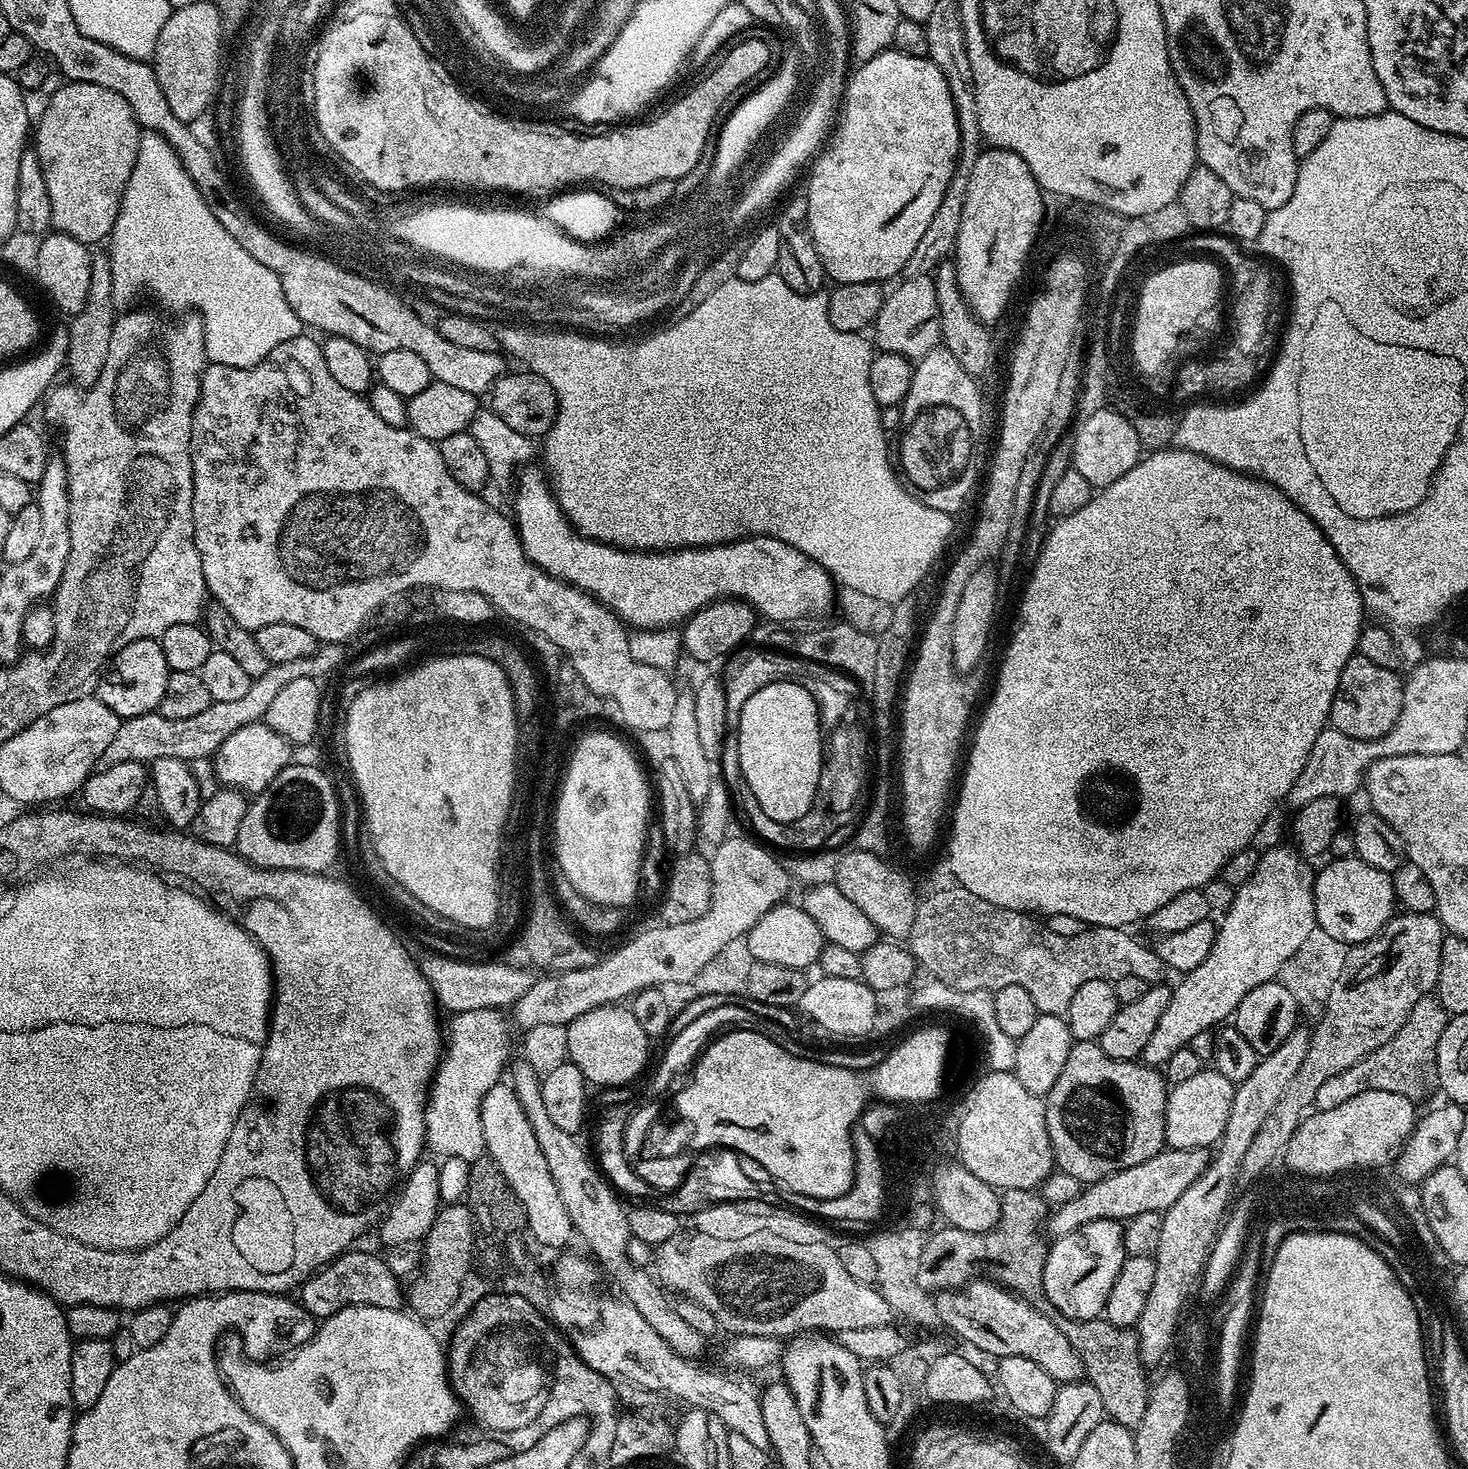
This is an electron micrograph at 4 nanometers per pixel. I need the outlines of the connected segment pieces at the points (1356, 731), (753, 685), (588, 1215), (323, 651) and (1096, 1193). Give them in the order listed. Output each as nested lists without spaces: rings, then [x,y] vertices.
[[[1358,654],[1351,656],[1346,666],[1342,666],[1338,690],[1330,706],[1328,719],[1331,727],[1359,740],[1377,740],[1385,736],[1394,722],[1398,722],[1398,714],[1402,714],[1404,680],[1396,675],[1393,669],[1378,666],[1375,662],[1370,662],[1370,658],[1362,658]]]
[[[741,646],[731,653],[723,661],[724,672],[722,671],[722,679],[724,681],[724,693],[726,694],[726,726],[729,728],[728,733],[724,736],[724,745],[722,746],[722,754],[718,761],[718,768],[724,771],[723,779],[729,785],[735,786],[741,783],[740,763],[738,762],[738,722],[742,718],[742,706],[746,706],[746,702],[750,702],[750,698],[754,694],[758,694],[758,690],[762,690],[762,686],[770,686],[774,682],[782,682],[783,680],[793,680],[794,683],[800,684],[811,695],[814,696],[840,696],[840,680],[832,680],[832,676],[824,676],[824,672],[812,672],[812,663],[807,660],[801,660],[799,656],[793,656],[789,653],[779,650],[773,650],[763,646]]]
[[[523,1058],[517,1059],[517,1064],[514,1064],[510,1068],[510,1076],[512,1072],[510,1087],[514,1090],[530,1122],[530,1128],[534,1130],[534,1136],[538,1138],[542,1158],[546,1158],[550,1178],[554,1178],[554,1186],[558,1186],[558,1198],[562,1198],[562,1206],[566,1214],[570,1214],[575,1235],[581,1236],[588,1243],[587,1251],[594,1257],[595,1263],[616,1279],[617,1286],[624,1291],[623,1299],[631,1303],[635,1310],[646,1318],[651,1329],[662,1338],[663,1342],[666,1342],[678,1355],[689,1361],[695,1361],[698,1358],[696,1356],[704,1352],[706,1338],[698,1334],[698,1330],[693,1330],[679,1316],[675,1303],[670,1299],[669,1293],[660,1287],[655,1275],[651,1271],[636,1267],[627,1258],[627,1240],[632,1235],[625,1205],[620,1205],[621,1197],[604,1179],[593,1157],[589,1153],[588,1156],[584,1153],[583,1146],[576,1141],[577,1137],[573,1133],[562,1130],[550,1118],[550,1114],[546,1114],[546,1102],[542,1102],[541,1073],[536,1072],[530,1062]]]
[[[324,644],[317,647],[313,656],[298,658],[294,662],[282,662],[268,667],[266,674],[252,682],[246,695],[237,700],[213,700],[206,710],[200,711],[195,718],[166,718],[160,711],[147,712],[137,716],[125,716],[120,721],[118,731],[110,741],[110,746],[102,750],[100,768],[114,766],[118,762],[151,762],[157,758],[178,758],[189,762],[215,757],[217,749],[234,730],[263,721],[268,715],[270,702],[287,684],[298,678],[316,680],[327,672],[332,672],[340,664],[345,649],[338,644]]]
[[[1165,1147],[1163,1152],[1154,1154],[1154,1158],[1146,1158],[1146,1162],[1130,1166],[1130,1170],[1115,1172],[1106,1178],[1096,1180],[1093,1184],[1081,1187],[1078,1198],[1059,1205],[1047,1217],[1047,1235],[1059,1238],[1078,1230],[1078,1226],[1086,1226],[1086,1222],[1095,1220],[1127,1222],[1138,1214],[1163,1214],[1170,1206],[1174,1206],[1174,1202],[1178,1202],[1178,1198],[1182,1198],[1186,1186],[1190,1186],[1194,1178],[1198,1178],[1207,1170],[1209,1159],[1210,1152],[1207,1148]]]

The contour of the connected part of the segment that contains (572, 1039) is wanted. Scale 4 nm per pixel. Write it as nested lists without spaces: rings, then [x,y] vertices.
[[[607,1004],[574,1018],[566,1027],[567,1059],[582,1070],[589,1085],[597,1084],[597,1089],[631,1085],[632,1079],[648,1064],[650,1038],[642,1031],[642,1026],[638,1026],[638,1018],[634,1018],[631,1007]]]

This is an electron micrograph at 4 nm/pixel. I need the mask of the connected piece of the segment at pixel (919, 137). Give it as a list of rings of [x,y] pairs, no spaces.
[[[889,50],[863,61],[857,68],[860,69],[856,73],[854,73],[855,71],[851,73],[846,84],[846,91],[842,96],[844,113],[840,116],[836,137],[833,138],[832,145],[828,149],[824,148],[815,157],[816,165],[813,166],[812,173],[808,176],[808,193],[806,193],[810,242],[822,258],[827,279],[836,284],[885,282],[884,280],[890,279],[891,276],[899,277],[903,273],[906,262],[910,262],[910,254],[914,254],[914,249],[918,247],[918,242],[922,239],[926,225],[934,218],[934,213],[942,202],[942,194],[946,194],[946,186],[950,186],[950,178],[956,172],[956,161],[960,159],[960,131],[958,130],[956,107],[952,101],[950,86],[942,74],[942,70],[938,70],[938,66],[934,66],[932,60]]]

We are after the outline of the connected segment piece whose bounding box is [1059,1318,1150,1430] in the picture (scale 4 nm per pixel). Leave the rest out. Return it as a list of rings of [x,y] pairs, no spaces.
[[[1065,1320],[1059,1321],[1062,1334],[1070,1338],[1070,1346],[1078,1350],[1088,1383],[1098,1390],[1102,1398],[1104,1415],[1122,1426],[1136,1429],[1142,1416],[1146,1414],[1146,1402],[1150,1391],[1150,1380],[1144,1372],[1146,1365],[1140,1357],[1138,1338],[1132,1328],[1119,1328],[1108,1320]]]

